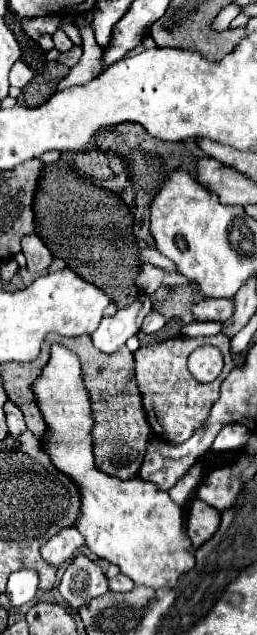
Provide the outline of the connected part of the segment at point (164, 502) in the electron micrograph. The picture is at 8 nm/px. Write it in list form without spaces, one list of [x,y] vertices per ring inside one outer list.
[[[53,345],[51,359],[35,381],[33,391],[49,425],[49,439],[43,447],[51,455],[55,467],[77,479],[79,491],[83,491],[81,517],[75,527],[85,537],[89,551],[119,565],[127,577],[135,579],[135,585],[151,589],[161,589],[165,585],[173,587],[183,573],[195,567],[195,553],[183,525],[183,511],[175,501],[171,501],[169,493],[159,491],[155,483],[147,483],[143,479],[121,481],[95,467],[89,433],[93,419],[77,355],[63,345]]]

